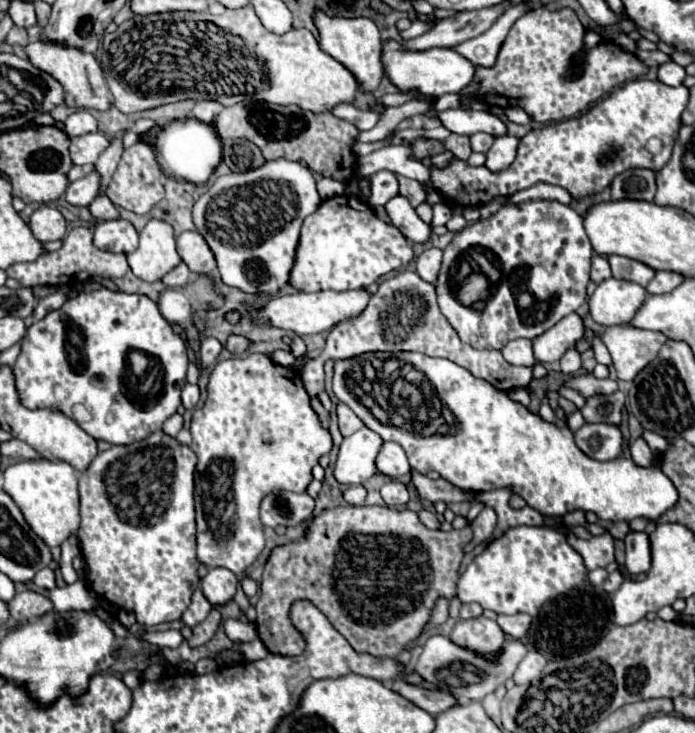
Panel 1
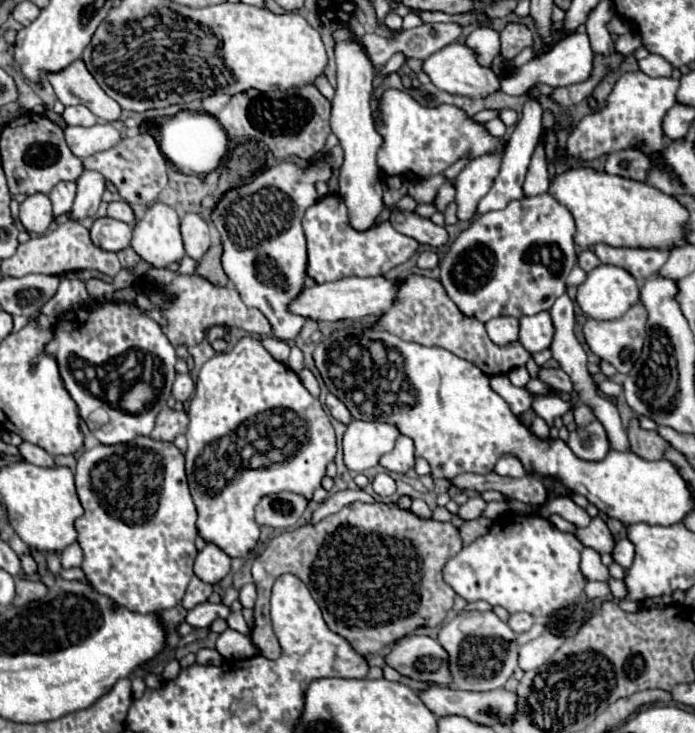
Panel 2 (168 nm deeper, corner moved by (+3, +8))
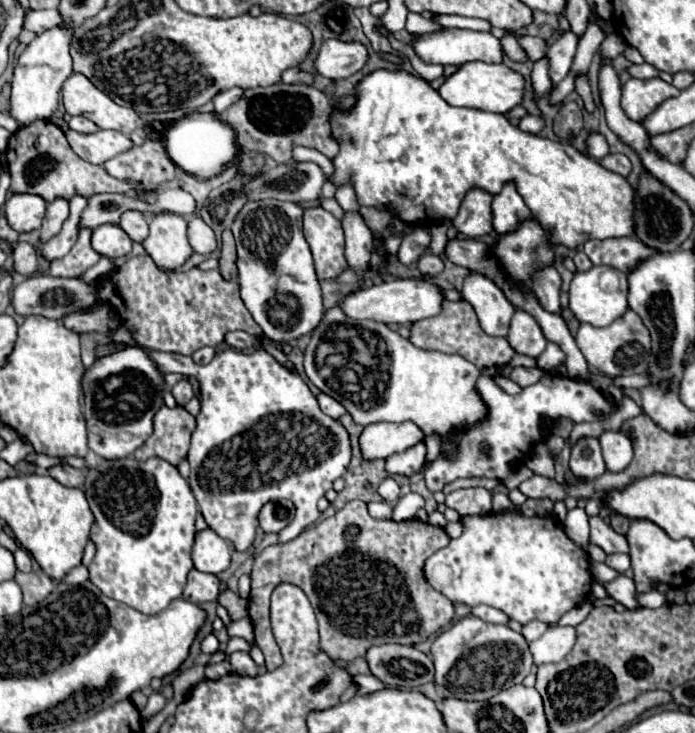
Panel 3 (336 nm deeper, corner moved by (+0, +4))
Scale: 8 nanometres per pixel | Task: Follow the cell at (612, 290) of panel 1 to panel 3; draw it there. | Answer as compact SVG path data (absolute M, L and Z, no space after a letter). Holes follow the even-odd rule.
M593 266L587 272L577 272L569 290L569 308L579 322L591 326L609 326L629 308L627 274L619 272L619 288L603 290L601 274L607 266Z

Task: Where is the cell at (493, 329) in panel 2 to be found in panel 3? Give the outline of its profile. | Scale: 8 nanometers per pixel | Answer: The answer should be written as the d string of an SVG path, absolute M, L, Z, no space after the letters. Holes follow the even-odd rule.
M469 274L465 278L461 294L475 308L479 324L489 336L505 338L509 334L515 306L505 298L503 290L491 278Z

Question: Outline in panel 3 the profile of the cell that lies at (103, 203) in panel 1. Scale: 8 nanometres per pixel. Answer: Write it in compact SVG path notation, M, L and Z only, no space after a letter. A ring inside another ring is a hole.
M125 210L121 214L121 220L119 220L119 226L129 234L129 238L133 242L143 242L145 236L147 236L147 220L141 212L137 210Z

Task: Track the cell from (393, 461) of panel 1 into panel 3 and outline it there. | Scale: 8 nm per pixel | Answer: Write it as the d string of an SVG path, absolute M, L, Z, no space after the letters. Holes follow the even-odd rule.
M419 442L405 452L393 454L387 460L387 472L389 474L403 474L403 476L413 476L425 466L425 442Z

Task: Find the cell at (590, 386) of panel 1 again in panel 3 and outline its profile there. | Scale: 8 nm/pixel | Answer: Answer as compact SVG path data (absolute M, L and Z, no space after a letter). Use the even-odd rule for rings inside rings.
M513 368L511 380L525 388L525 386L531 386L531 384L539 382L543 376L545 376L545 372L541 368Z

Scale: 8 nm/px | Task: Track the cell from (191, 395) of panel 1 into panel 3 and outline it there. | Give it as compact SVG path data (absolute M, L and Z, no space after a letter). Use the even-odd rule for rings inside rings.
M187 380L177 382L177 384L171 388L171 394L175 396L175 400L177 400L179 406L183 406L185 402L189 402L189 400L195 396L195 394L193 394L193 388L191 388L191 384L189 384Z

